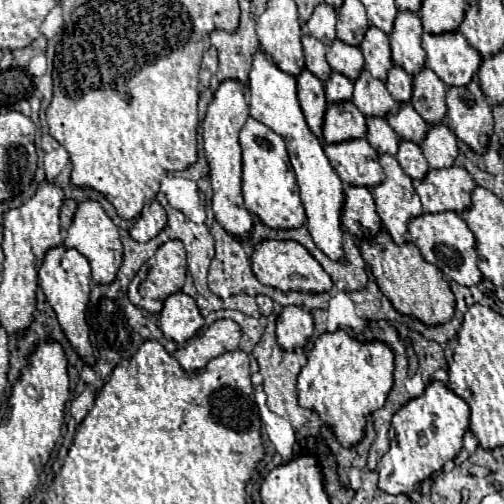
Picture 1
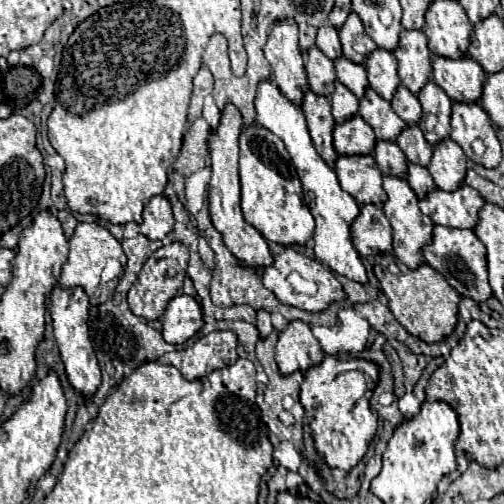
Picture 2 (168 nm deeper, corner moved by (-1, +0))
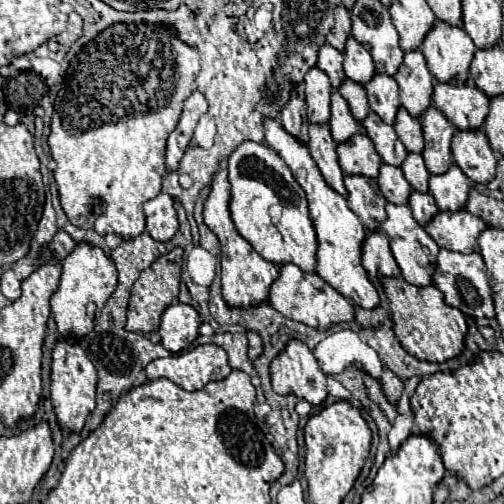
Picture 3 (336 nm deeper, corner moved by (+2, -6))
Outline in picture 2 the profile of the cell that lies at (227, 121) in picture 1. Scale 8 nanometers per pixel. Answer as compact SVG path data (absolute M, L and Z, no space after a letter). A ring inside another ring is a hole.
M225 104L221 110L219 126L211 130L211 136L207 140L209 152L211 152L211 182L209 182L209 212L213 226L221 232L225 246L241 260L241 264L249 266L269 266L273 262L269 246L261 232L245 222L241 212L241 192L239 192L239 134L241 134L241 112L233 104Z

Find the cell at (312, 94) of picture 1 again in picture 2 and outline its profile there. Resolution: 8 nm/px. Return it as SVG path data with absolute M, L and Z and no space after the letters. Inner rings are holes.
M307 90L303 96L303 114L307 118L307 128L313 138L315 150L321 154L321 158L333 166L333 160L337 158L337 152L333 148L333 116L331 116L331 104L325 96L315 94L313 90Z

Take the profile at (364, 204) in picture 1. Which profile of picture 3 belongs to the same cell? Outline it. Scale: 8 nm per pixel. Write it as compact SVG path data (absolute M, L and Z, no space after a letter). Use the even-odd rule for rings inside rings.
M368 232L364 246L362 246L362 266L370 276L386 278L386 276L400 276L400 268L390 252L390 242L384 232Z

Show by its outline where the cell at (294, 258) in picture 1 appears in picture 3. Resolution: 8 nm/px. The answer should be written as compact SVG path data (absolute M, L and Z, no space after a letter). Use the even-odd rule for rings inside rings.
M284 264L280 268L278 280L270 288L270 300L268 302L282 316L286 316L294 322L302 322L302 324L316 328L320 332L328 330L332 324L354 320L354 306L346 298L342 298L342 294L338 294L328 282L322 282L322 278L318 278L318 274L302 272L294 264Z

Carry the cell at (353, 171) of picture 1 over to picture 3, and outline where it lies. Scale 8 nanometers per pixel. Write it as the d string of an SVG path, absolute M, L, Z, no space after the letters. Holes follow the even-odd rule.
M346 176L344 184L348 188L348 208L362 220L364 228L378 230L386 220L386 198L378 190L376 180L366 176Z

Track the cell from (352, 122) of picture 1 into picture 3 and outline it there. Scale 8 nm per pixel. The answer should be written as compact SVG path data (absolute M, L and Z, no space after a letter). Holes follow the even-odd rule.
M356 134L348 142L338 144L338 160L344 174L362 174L366 178L376 178L382 166L382 160L366 134Z

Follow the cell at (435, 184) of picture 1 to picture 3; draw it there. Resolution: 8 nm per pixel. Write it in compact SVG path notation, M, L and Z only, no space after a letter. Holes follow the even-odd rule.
M466 210L458 212L438 212L434 220L426 226L432 240L452 252L478 252L478 236L486 230L486 222L476 218Z

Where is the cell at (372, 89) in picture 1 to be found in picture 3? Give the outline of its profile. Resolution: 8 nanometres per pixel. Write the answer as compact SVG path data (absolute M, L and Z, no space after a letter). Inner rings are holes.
M374 112L368 114L368 118L364 120L362 126L364 126L366 134L370 136L370 140L374 142L376 152L382 158L382 162L390 164L390 166L402 166L408 152L406 152L404 144L398 140L394 128L384 124Z

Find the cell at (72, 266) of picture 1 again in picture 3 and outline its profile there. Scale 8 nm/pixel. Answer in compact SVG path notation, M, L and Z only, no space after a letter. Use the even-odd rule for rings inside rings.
M58 340L52 356L52 372L50 372L50 398L54 404L54 414L60 428L68 428L70 432L82 432L88 414L94 410L96 402L96 368L86 358L86 352L78 344L68 344L66 340Z

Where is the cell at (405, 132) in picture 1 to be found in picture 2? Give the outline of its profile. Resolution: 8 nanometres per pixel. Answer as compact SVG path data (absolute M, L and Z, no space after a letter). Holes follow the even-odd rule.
M407 126L397 136L397 144L405 152L409 162L415 162L415 164L421 164L421 166L429 164L429 156L433 154L433 146L425 140L419 126Z

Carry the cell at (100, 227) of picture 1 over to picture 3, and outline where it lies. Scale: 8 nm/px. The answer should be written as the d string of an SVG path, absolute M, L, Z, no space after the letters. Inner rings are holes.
M78 244L70 256L62 260L62 274L60 274L60 286L56 294L50 300L52 316L58 328L58 334L66 342L76 342L84 338L88 332L92 332L96 320L90 320L86 316L86 304L96 302L98 310L106 304L110 294L114 292L118 282L118 274L114 270L114 262L104 256L100 248L92 248L88 244Z

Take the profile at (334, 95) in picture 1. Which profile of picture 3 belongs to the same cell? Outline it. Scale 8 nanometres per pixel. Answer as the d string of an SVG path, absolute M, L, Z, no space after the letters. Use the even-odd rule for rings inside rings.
M338 90L332 92L332 116L330 116L328 126L330 126L332 138L338 144L342 144L348 138L352 138L354 134L358 134L358 122L354 120L354 116L348 108L348 102L340 96Z

